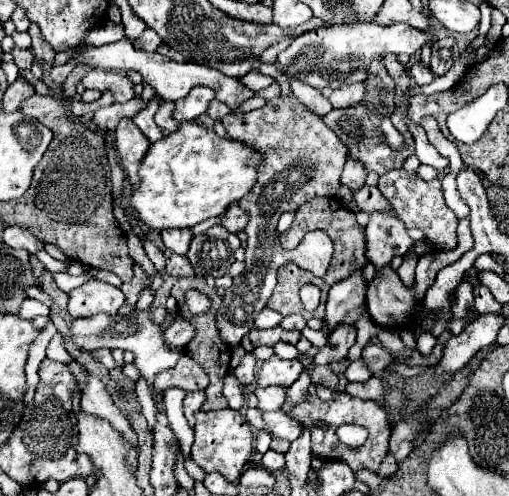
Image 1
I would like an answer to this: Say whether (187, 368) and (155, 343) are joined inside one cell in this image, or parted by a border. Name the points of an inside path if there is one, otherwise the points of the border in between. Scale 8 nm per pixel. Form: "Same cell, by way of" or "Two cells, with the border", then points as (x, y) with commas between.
Two cells, with the border (162, 398), (157, 396), (155, 390), (153, 390), (154, 377), (163, 370), (174, 368), (185, 352)

